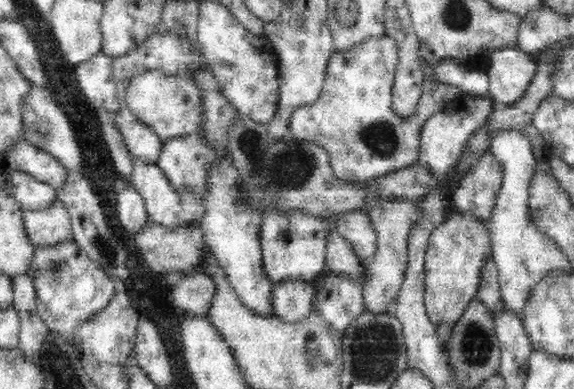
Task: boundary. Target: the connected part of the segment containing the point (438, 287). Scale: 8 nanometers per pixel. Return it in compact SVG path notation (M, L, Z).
M455 213L448 221L434 229L430 235L424 255L424 265L421 271L422 279L422 307L425 318L437 331L452 327L465 305L475 299L478 272L484 253L490 253L490 238L484 221L476 221L467 216Z

